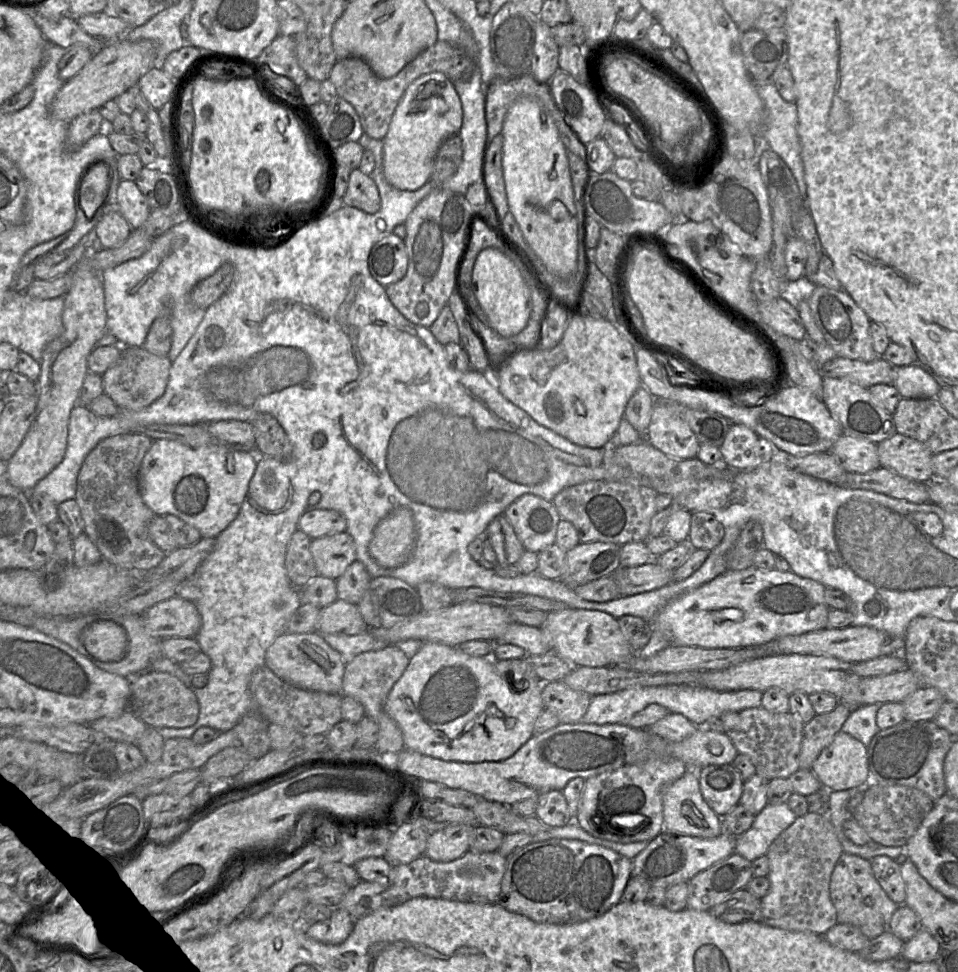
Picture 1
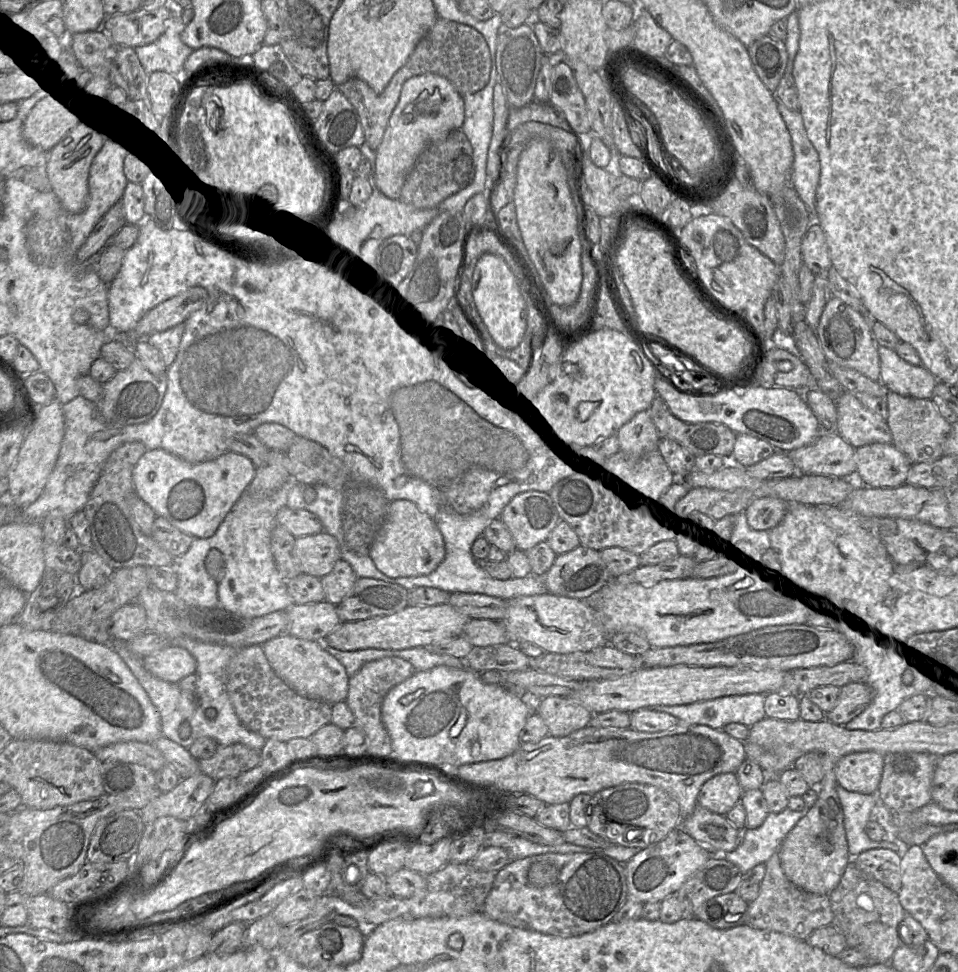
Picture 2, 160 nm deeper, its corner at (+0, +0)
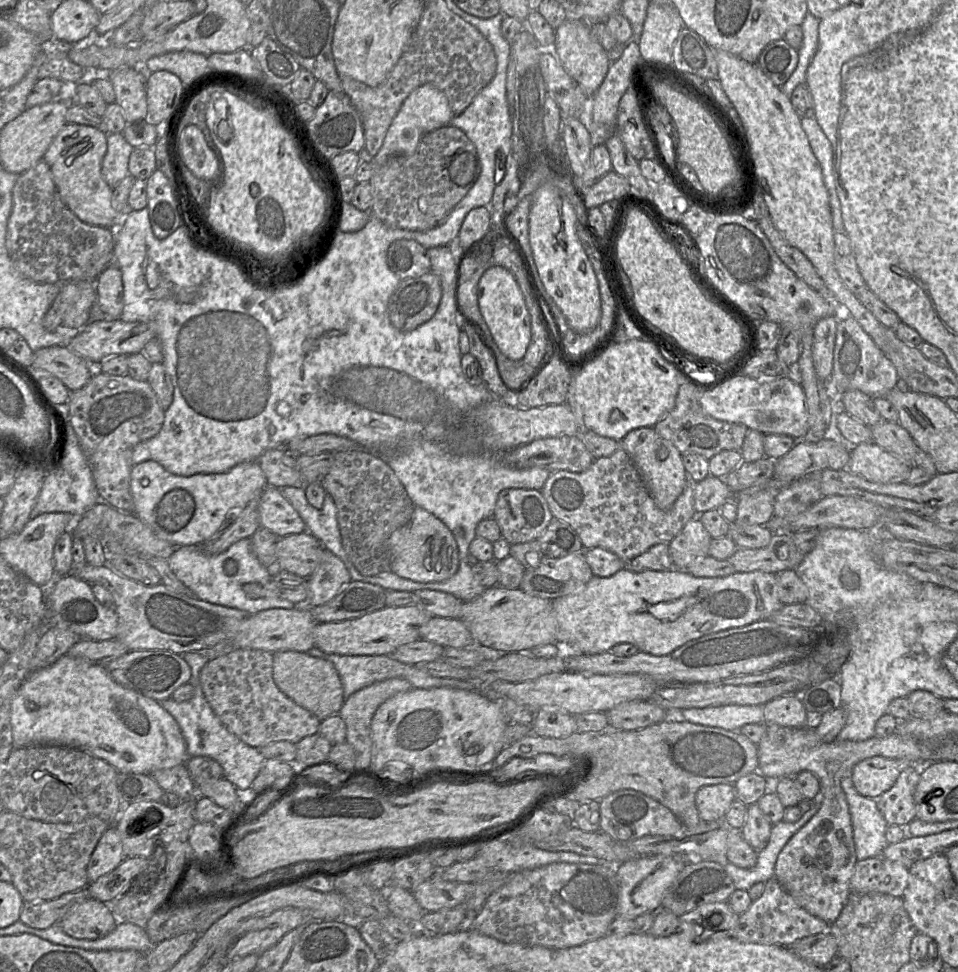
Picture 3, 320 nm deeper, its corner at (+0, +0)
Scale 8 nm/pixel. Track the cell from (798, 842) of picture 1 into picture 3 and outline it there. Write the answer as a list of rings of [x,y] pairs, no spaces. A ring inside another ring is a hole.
[[[771,878],[765,882],[763,894],[752,901],[749,908],[739,916],[731,937],[745,943],[789,947],[802,938],[823,933],[828,929],[826,922],[798,905],[783,886],[775,878]]]

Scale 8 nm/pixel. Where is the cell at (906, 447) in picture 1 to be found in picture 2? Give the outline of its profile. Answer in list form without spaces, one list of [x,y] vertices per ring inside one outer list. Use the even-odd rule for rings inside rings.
[[[873,443],[856,448],[856,478],[864,486],[893,488],[907,482],[911,462],[892,443]]]

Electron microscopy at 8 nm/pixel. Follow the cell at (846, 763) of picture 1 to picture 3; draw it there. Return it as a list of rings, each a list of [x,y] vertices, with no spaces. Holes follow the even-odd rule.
[[[883,756],[866,758],[853,767],[853,784],[862,796],[878,799],[894,785],[903,765]]]

